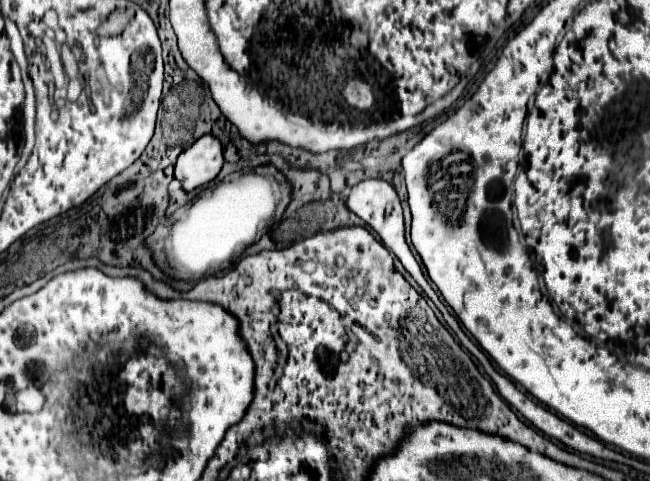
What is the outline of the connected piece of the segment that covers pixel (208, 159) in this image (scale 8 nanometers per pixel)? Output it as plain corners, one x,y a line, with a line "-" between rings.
204,135
178,155
174,177
182,183
182,189
190,193
196,187
210,183
220,173
222,163
224,157
220,141
212,135

